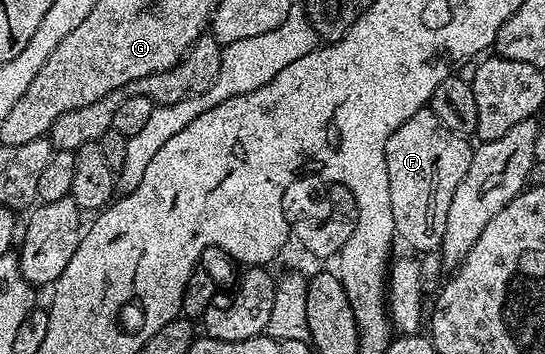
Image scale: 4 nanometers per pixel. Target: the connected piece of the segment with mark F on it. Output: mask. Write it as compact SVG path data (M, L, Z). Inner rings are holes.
M427 107L407 119L387 139L385 161L388 164L391 199L387 206L394 215L396 236L421 253L436 254L443 243L451 195L463 183L473 158L470 142L455 131L443 127Z

